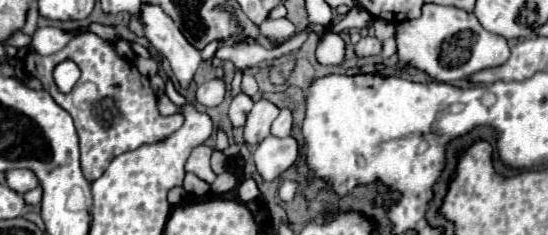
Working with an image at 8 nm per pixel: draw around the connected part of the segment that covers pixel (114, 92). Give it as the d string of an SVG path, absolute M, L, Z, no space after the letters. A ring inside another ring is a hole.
M85 32L81 36L77 36L75 40L71 40L71 44L67 44L67 48L63 48L61 52L49 54L49 56L41 56L37 52L29 52L27 58L23 60L23 66L27 70L29 76L35 76L41 80L43 88L51 94L51 98L71 114L77 134L79 134L79 146L81 146L81 168L83 168L83 176L93 182L97 180L103 170L111 164L111 160L123 152L135 150L143 144L155 144L155 142L163 142L165 138L169 138L173 132L177 132L185 118L181 112L173 114L173 116L161 116L157 110L157 96L151 90L151 82L147 76L143 76L137 66L131 60L125 60L121 56L117 56L115 48L111 42L99 38L97 34ZM65 58L73 58L79 68L81 68L81 82L93 82L99 90L97 100L93 104L93 108L81 110L75 108L71 104L71 96L63 96L53 82L53 68L55 64L59 64L59 60Z

